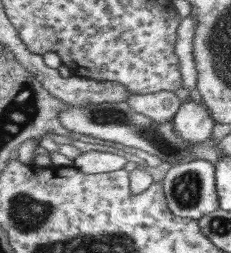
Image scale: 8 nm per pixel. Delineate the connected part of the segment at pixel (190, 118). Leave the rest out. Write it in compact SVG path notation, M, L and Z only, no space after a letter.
M187 99L173 119L176 132L191 144L205 142L215 128L213 115L204 101L199 104Z

